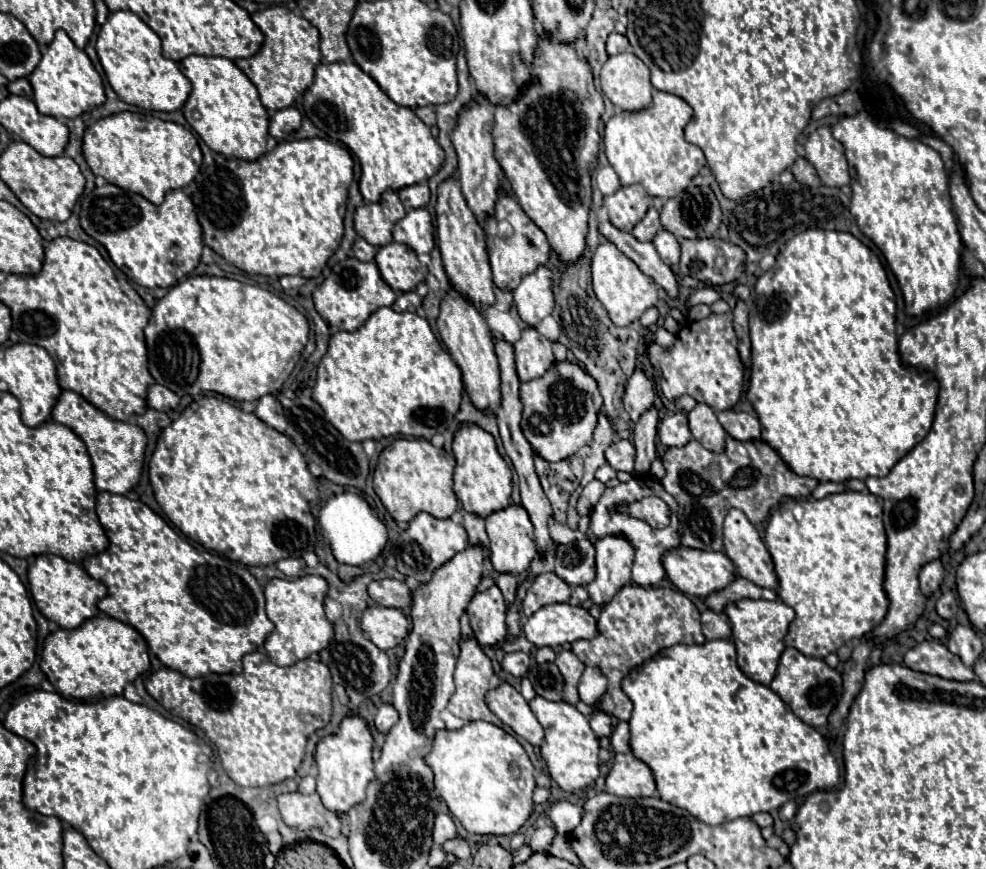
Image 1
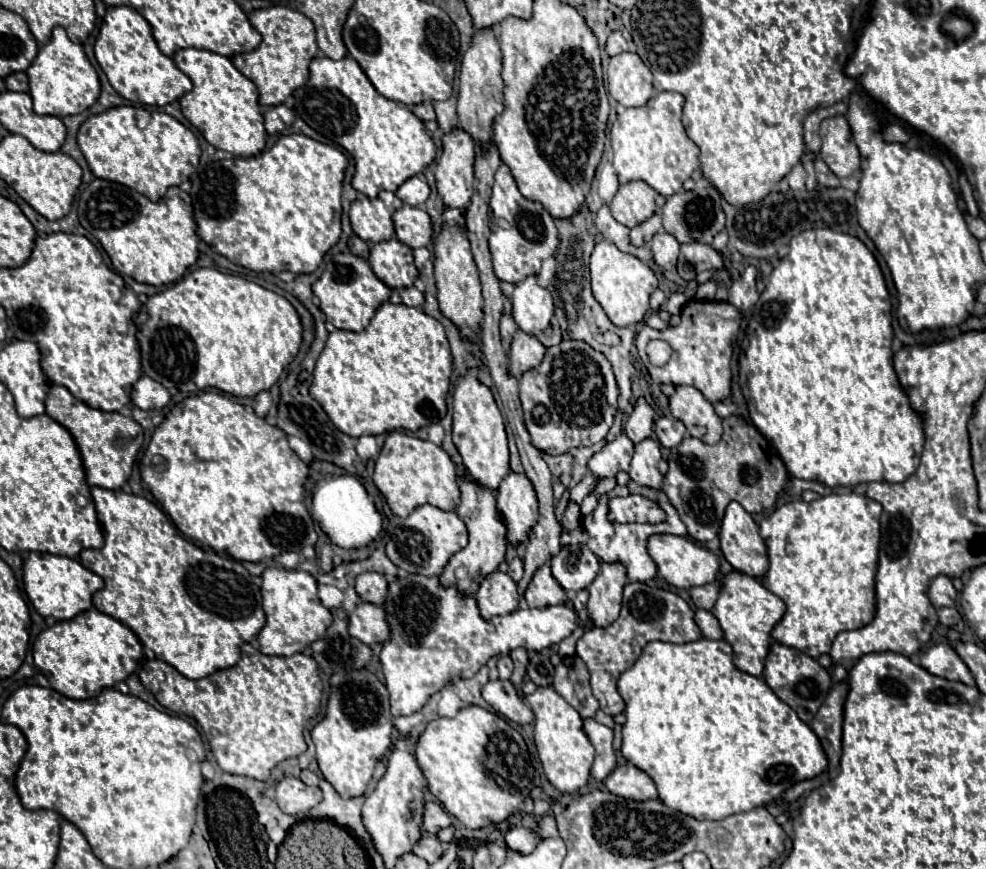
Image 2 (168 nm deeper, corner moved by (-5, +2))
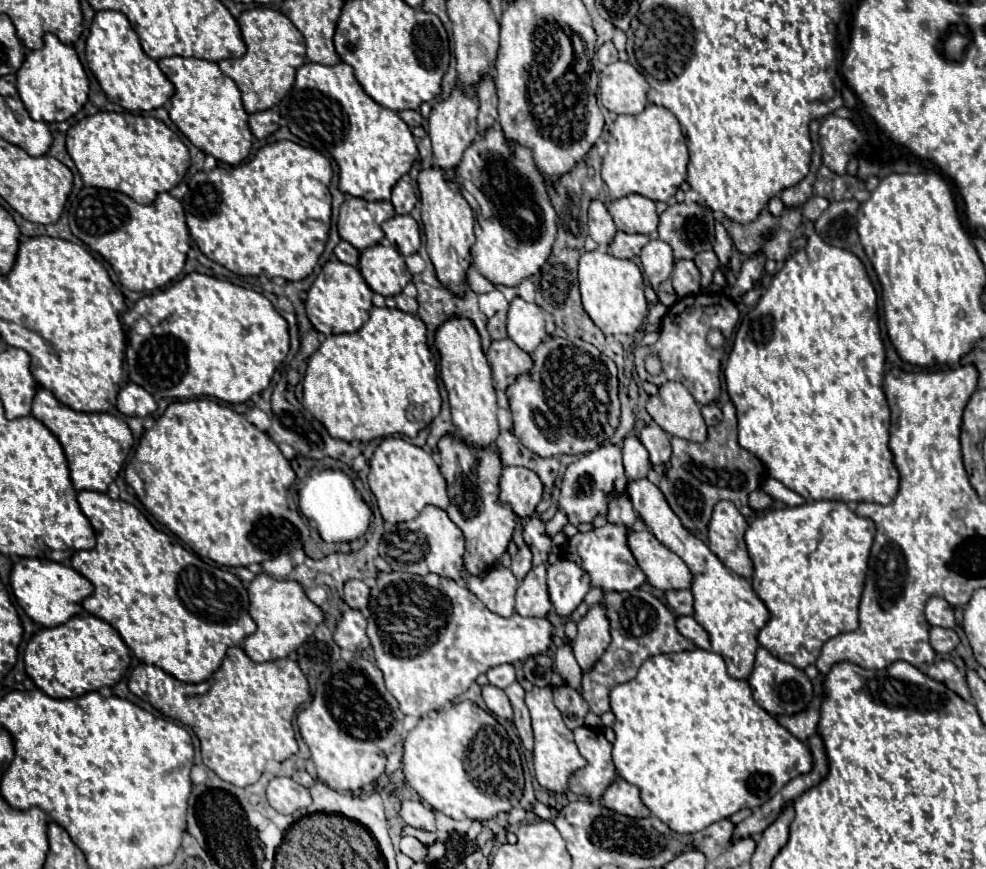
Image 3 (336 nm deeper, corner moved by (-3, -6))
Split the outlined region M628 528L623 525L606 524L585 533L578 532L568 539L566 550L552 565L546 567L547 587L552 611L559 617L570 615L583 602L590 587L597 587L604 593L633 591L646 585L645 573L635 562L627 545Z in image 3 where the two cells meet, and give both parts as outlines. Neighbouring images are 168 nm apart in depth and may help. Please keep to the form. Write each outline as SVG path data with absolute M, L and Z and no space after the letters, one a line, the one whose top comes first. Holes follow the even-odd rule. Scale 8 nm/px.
M606 524L585 533L578 532L568 539L562 557L574 561L587 572L590 585L604 593L613 591L633 591L646 585L645 573L635 562L633 553L627 545L628 528L623 525Z
M562 556L546 567L546 578L552 611L567 619L584 601L592 586L587 572L574 561L568 561Z

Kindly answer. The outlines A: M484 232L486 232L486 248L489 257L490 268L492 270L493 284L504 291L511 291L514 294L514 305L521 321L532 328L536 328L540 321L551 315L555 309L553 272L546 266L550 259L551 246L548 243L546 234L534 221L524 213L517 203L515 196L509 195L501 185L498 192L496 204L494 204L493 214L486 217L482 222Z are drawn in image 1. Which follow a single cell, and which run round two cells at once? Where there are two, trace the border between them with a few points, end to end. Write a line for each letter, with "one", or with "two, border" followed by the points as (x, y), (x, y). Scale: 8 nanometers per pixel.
A: two, border (545, 266), (542, 264), (532, 272), (524, 275), (513, 291)

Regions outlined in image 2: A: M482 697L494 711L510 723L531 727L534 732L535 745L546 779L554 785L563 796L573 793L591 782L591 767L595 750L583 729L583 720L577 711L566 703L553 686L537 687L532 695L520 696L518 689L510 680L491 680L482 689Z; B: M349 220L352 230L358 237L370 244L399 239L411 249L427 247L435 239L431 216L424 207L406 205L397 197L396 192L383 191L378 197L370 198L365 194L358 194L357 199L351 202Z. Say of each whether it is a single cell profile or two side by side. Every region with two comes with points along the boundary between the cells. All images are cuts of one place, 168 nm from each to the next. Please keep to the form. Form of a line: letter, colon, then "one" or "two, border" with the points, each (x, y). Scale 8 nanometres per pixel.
A: two, border (524, 696), (534, 715), (532, 726)
B: two, border (403, 203), (392, 215), (395, 237)

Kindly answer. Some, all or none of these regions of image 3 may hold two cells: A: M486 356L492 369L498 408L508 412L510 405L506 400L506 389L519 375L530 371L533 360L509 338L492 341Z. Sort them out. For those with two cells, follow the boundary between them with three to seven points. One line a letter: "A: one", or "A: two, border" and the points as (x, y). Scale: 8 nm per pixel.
A: one

